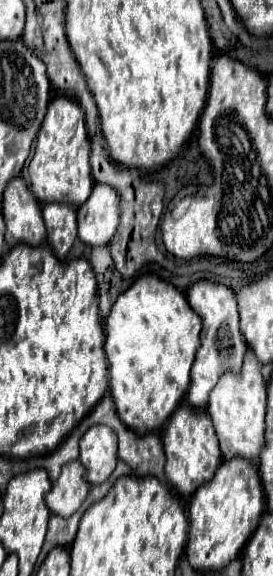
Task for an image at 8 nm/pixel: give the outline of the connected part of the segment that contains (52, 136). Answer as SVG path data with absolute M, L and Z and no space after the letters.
M59 96L49 102L45 120L37 134L35 154L29 164L31 190L39 202L83 204L93 188L89 166L89 138L85 130L85 112L71 98Z

